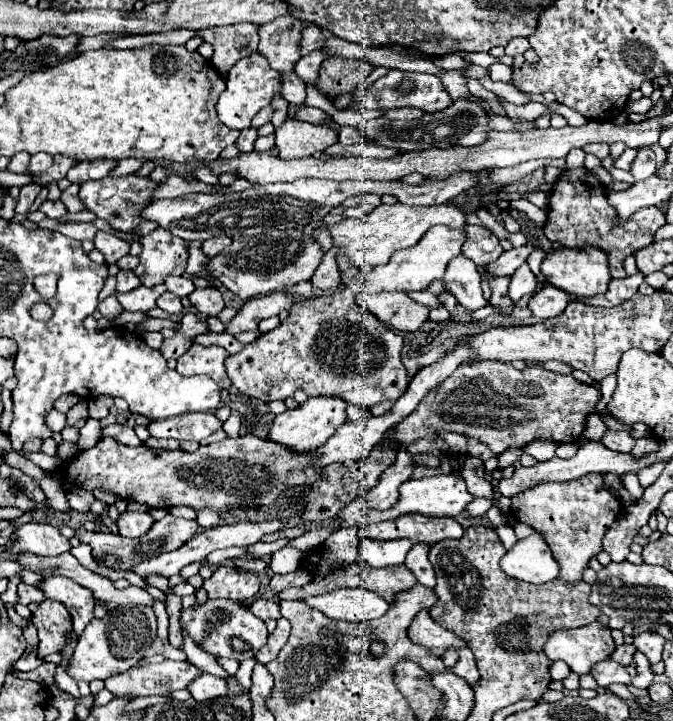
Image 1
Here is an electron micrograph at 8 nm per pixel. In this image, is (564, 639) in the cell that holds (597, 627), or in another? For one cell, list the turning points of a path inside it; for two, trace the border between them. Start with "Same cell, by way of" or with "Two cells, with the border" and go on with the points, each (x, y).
Same cell, by way of (580, 633)

